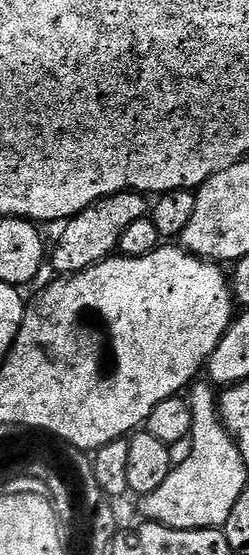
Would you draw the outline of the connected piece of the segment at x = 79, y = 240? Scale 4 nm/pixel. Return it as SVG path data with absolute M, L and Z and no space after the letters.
M121 192L108 198L100 198L92 202L92 206L80 210L80 214L61 225L62 233L59 234L58 241L52 244L52 251L48 256L49 267L51 264L58 271L59 277L71 276L115 255L124 230L128 230L132 222L148 215L146 200L147 197L141 192Z

